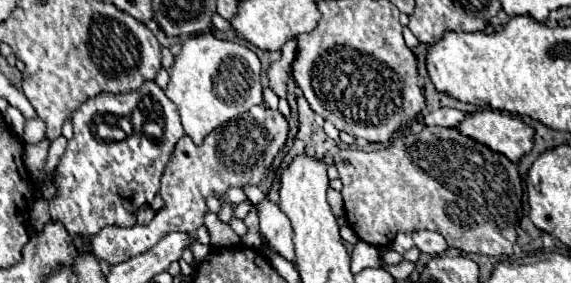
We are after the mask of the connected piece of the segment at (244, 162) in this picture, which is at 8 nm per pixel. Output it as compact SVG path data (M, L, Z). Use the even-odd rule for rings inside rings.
M262 104L254 106L240 118L234 118L220 128L216 128L210 136L206 136L202 146L192 144L188 136L184 136L172 154L172 160L166 166L166 172L160 182L160 196L164 198L166 208L160 210L150 226L134 226L134 228L104 228L98 236L88 238L92 246L92 254L98 260L108 260L112 266L116 262L126 262L138 254L150 250L164 234L172 230L188 230L194 234L204 220L206 214L206 198L208 196L224 196L230 186L242 188L246 184L260 184L266 170L270 168L274 156L284 148L288 136L288 122L278 110L266 110Z

